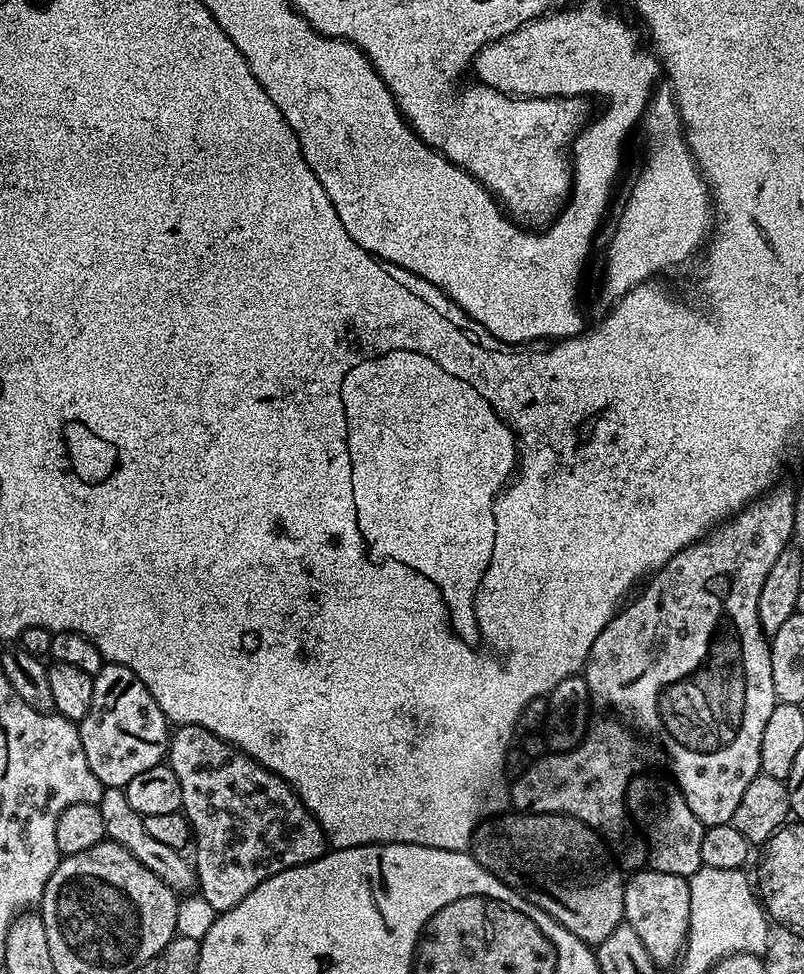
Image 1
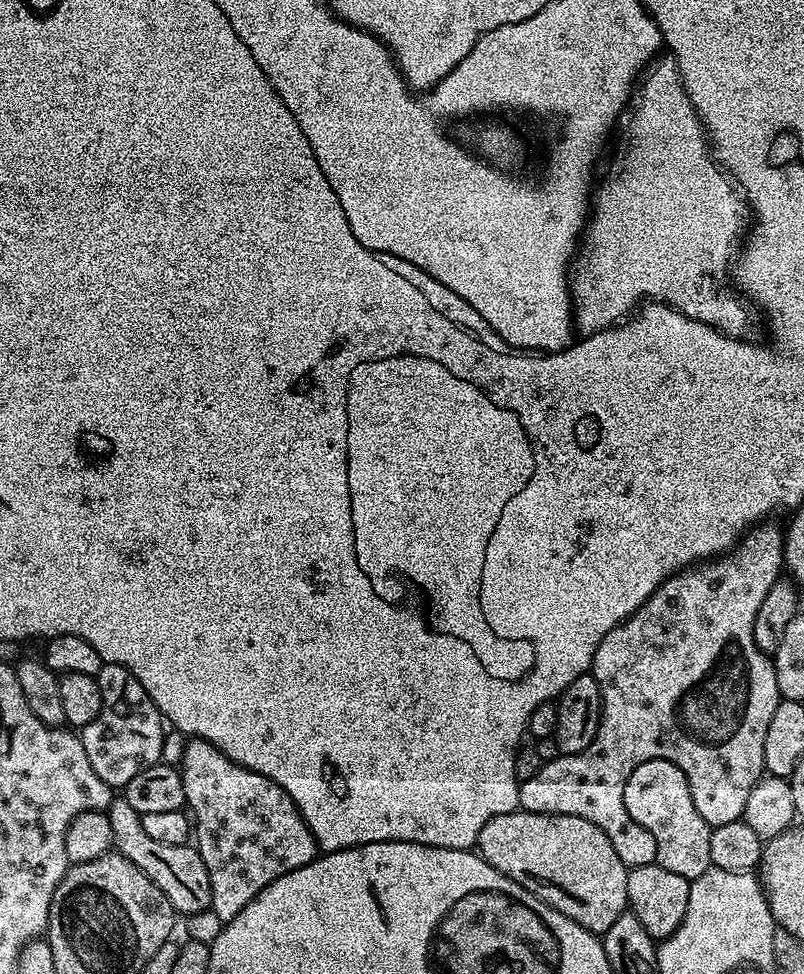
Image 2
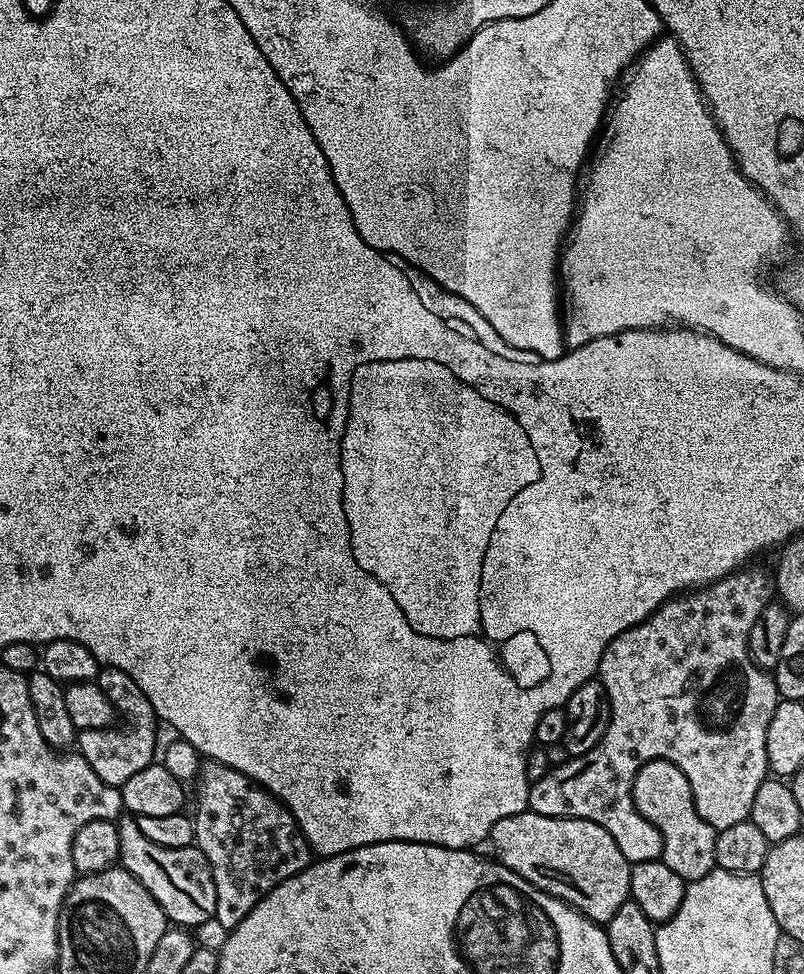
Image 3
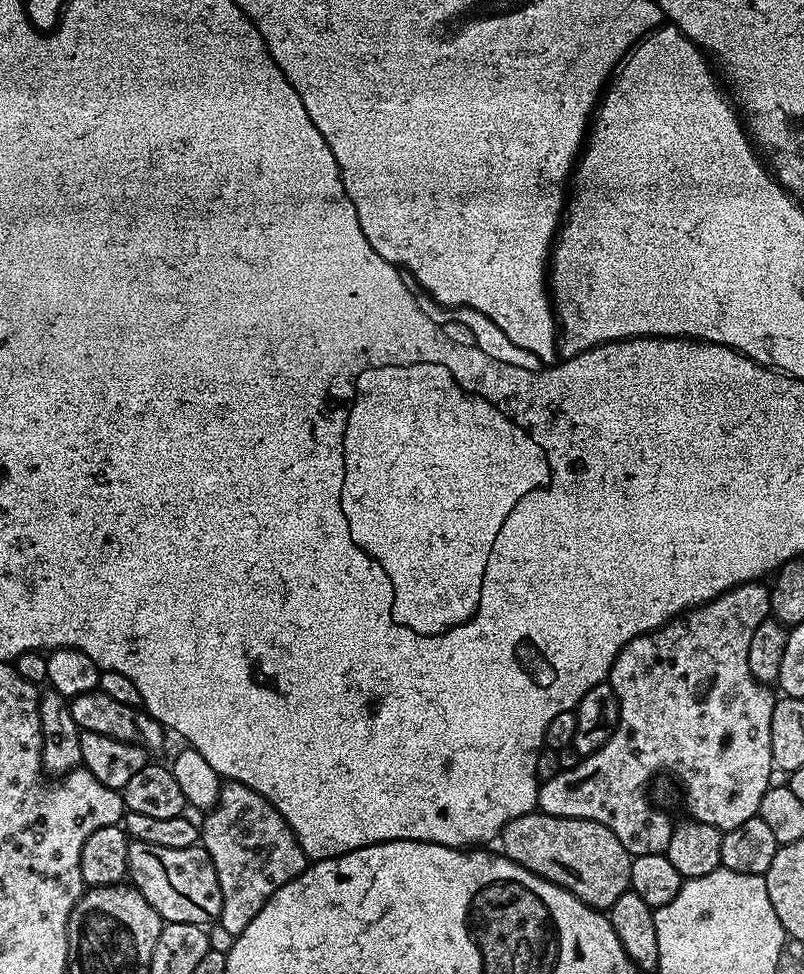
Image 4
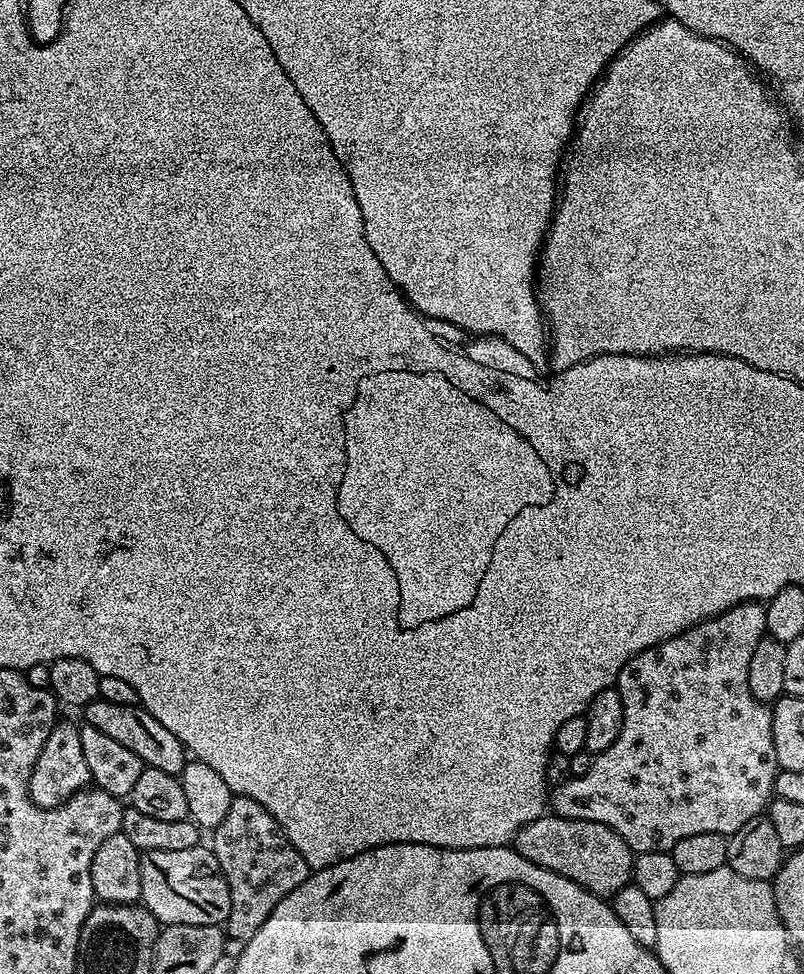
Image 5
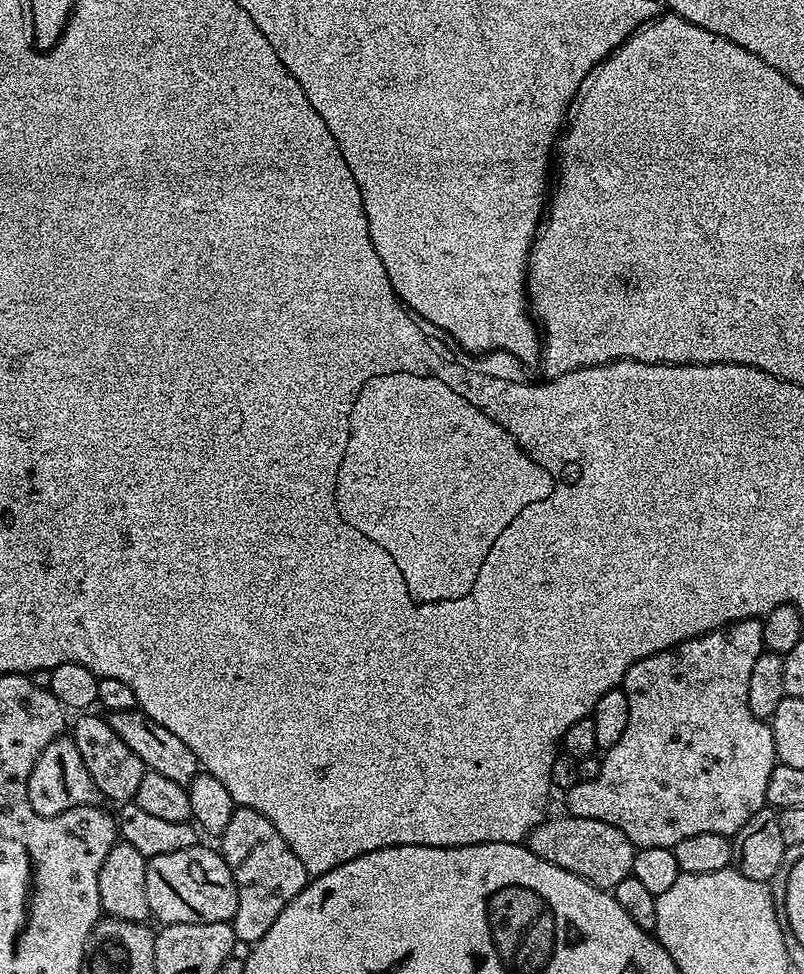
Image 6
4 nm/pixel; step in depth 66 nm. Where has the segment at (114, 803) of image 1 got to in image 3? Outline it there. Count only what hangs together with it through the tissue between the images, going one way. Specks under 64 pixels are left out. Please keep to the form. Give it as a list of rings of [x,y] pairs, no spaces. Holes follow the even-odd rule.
[[[131,814],[121,815],[115,821],[115,826],[118,830],[119,863],[130,874],[134,874],[134,878],[138,878],[138,882],[142,882],[146,890],[150,890],[173,925],[185,930],[195,930],[202,922],[215,917],[214,874],[200,848],[158,846],[158,842],[150,842],[150,838],[146,838],[146,834],[138,830],[136,817]]]

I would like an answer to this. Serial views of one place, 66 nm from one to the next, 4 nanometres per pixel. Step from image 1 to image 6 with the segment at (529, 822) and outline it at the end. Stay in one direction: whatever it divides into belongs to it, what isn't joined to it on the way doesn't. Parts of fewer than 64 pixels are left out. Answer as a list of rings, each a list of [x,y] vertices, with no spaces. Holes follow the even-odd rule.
[[[561,814],[557,820],[545,819],[528,835],[526,847],[538,854],[538,858],[554,862],[554,866],[562,866],[562,870],[570,870],[570,874],[578,874],[578,878],[605,890],[616,888],[622,878],[632,875],[638,851],[618,826],[567,814]]]

